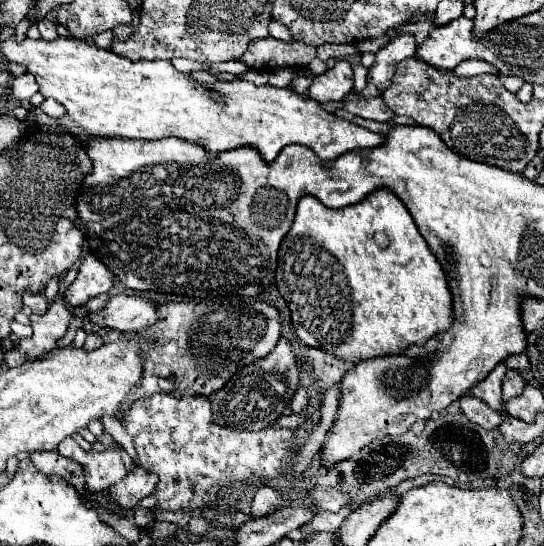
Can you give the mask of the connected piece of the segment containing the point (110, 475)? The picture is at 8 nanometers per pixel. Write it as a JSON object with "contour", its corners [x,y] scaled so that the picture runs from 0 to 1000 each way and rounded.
{"contour":[[[131,799],[108,813],[105,828],[153,853],[164,901],[197,897],[200,890],[222,883],[233,868],[226,842],[215,828],[208,828],[208,824],[193,824],[193,828],[153,824]]]}

